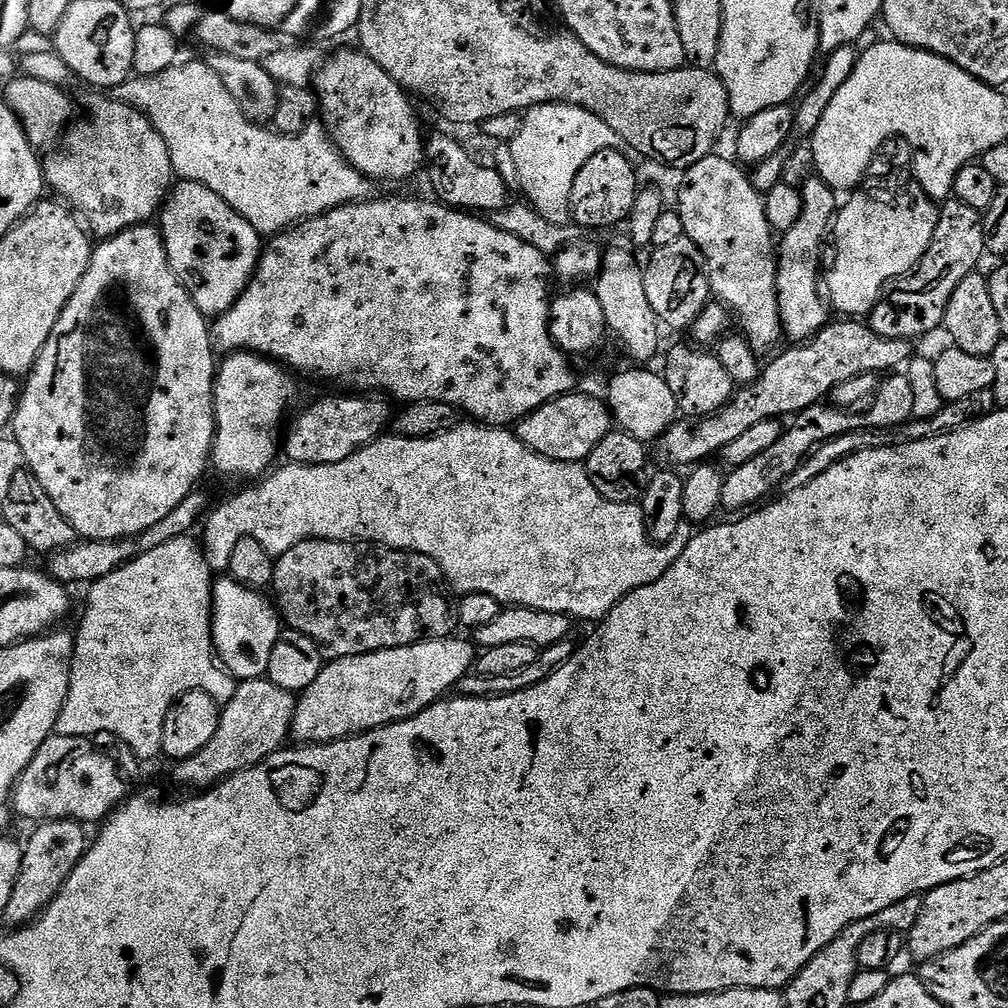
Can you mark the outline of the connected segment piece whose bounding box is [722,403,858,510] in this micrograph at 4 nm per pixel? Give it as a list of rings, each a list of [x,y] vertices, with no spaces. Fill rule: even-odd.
[[[818,403],[807,408],[805,412],[799,413],[791,421],[791,424],[793,423],[792,429],[789,432],[788,429],[781,431],[778,442],[774,442],[774,446],[770,446],[770,450],[762,450],[762,454],[758,454],[758,458],[750,458],[750,462],[746,462],[746,466],[731,469],[725,475],[722,486],[722,505],[725,509],[744,508],[740,510],[748,510],[767,501],[773,495],[771,492],[783,480],[784,483],[791,481],[793,474],[798,470],[798,466],[802,461],[808,459],[808,455],[819,444],[825,444],[828,440],[838,438],[847,432],[857,431],[858,424],[852,421],[853,413],[851,411],[841,410],[836,406],[824,407],[828,406]],[[751,504],[756,505],[751,506]]]

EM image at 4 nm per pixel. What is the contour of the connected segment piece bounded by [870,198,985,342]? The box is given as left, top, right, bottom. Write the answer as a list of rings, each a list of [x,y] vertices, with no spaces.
[[[955,198],[949,199],[940,208],[938,226],[934,230],[934,238],[926,250],[926,254],[908,275],[893,280],[887,291],[881,295],[880,301],[870,313],[870,326],[882,338],[909,342],[915,341],[915,336],[924,336],[927,332],[934,331],[935,328],[939,329],[944,322],[946,306],[950,302],[954,290],[958,290],[958,282],[962,282],[962,278],[977,271],[976,263],[979,262],[980,256],[984,255],[984,218],[982,213],[966,206],[966,202]]]

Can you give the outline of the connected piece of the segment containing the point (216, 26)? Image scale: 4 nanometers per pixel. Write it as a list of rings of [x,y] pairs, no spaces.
[[[176,4],[162,17],[165,28],[178,38],[193,36],[209,53],[230,54],[230,58],[242,58],[242,62],[263,62],[272,54],[281,53],[293,47],[293,37],[275,32],[262,26],[238,22],[226,10],[204,9],[200,4]]]

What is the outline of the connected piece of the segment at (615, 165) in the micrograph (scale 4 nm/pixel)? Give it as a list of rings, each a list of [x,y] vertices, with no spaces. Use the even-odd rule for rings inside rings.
[[[619,147],[598,150],[598,154],[594,154],[594,158],[589,158],[586,161],[586,166],[582,166],[582,170],[578,170],[578,178],[574,178],[574,190],[570,190],[572,220],[577,225],[589,230],[606,227],[615,228],[623,225],[627,221],[628,215],[634,210],[634,202],[638,191],[636,172],[632,169],[631,162],[620,151]]]

